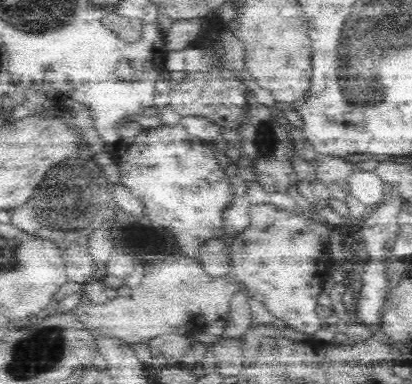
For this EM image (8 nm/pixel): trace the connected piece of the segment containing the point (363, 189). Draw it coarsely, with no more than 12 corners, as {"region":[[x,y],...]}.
{"region":[[354,164],[348,178],[349,194],[368,210],[385,196],[377,172]]}

